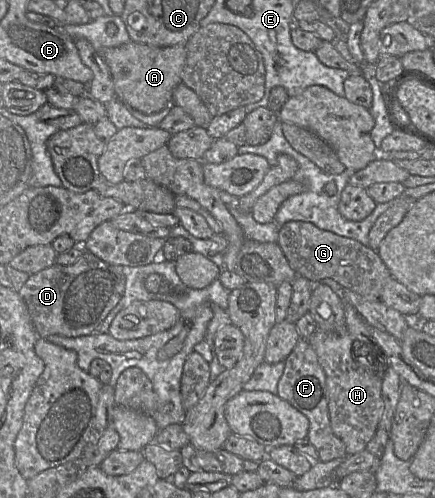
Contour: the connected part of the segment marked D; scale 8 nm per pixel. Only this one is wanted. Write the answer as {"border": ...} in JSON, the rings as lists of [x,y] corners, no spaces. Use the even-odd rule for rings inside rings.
{"border":[[[89,251],[70,265],[54,265],[30,275],[19,290],[33,327],[40,338],[93,334],[123,297],[125,276],[120,266],[109,264]]]}

